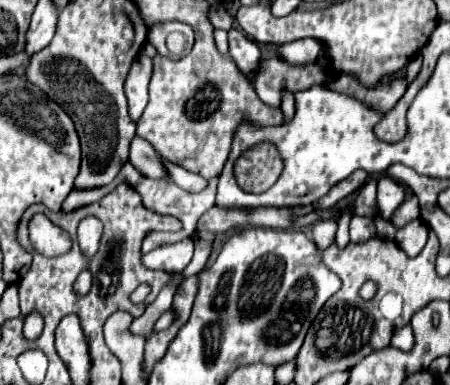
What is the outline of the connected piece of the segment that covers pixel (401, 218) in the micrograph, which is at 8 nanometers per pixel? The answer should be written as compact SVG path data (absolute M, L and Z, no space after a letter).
M410 194L410 196L396 208L396 212L392 214L392 222L394 222L398 228L404 228L406 224L410 224L412 220L416 220L418 216L420 216L418 198L416 198L416 194Z

